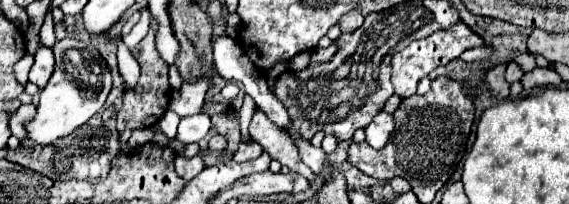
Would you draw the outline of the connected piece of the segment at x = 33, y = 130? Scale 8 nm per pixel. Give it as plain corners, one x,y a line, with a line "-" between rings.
64,38
60,42
56,42
54,46
54,56
56,56
56,70
50,78
50,82
46,84
46,88
42,88
40,92
40,108
38,108
38,116
28,124
28,134
30,140
34,140
40,146
52,144
54,140
72,134
78,126
82,126
84,122
88,122
106,102
106,96
110,92
110,86
104,82
104,86
84,86
80,82
76,82
66,70
64,70
64,52
76,48
76,38

